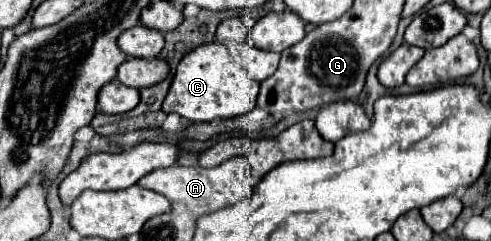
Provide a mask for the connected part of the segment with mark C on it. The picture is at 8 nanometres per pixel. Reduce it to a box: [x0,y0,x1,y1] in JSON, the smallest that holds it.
[163,42,259,122]

